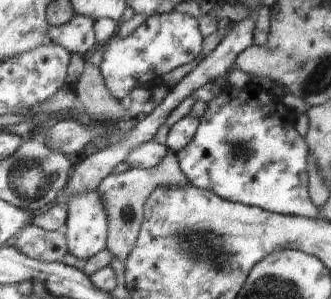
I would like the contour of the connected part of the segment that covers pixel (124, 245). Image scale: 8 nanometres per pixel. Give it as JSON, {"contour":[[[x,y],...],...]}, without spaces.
{"contour":[[[167,148],[163,161],[155,165],[154,168],[139,169],[135,167],[121,174],[105,176],[96,189],[100,193],[101,201],[104,203],[108,215],[106,249],[115,259],[125,263],[136,244],[140,225],[144,218],[144,203],[149,195],[158,187],[186,188],[189,185],[188,179],[177,162],[176,153],[171,148]]]}

